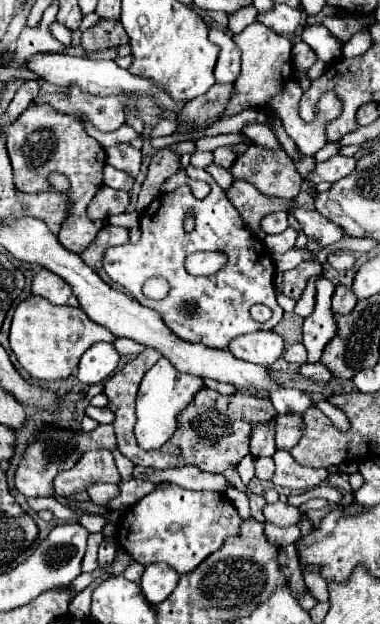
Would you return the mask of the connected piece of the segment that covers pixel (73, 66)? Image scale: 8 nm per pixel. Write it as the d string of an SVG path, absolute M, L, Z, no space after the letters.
M34 55L34 59L28 63L28 69L36 75L40 75L42 79L46 79L48 83L54 83L54 85L60 85L60 87L70 87L72 83L78 83L84 91L92 93L92 95L100 95L100 97L106 97L106 95L122 95L126 91L134 93L134 91L142 91L142 93L148 93L152 97L156 97L162 107L184 107L184 103L176 103L170 99L168 93L164 93L162 89L158 89L152 81L146 81L146 79L140 79L136 75L132 75L128 69L120 69L114 61L96 61L96 59L86 59L86 57L70 57L70 55Z

